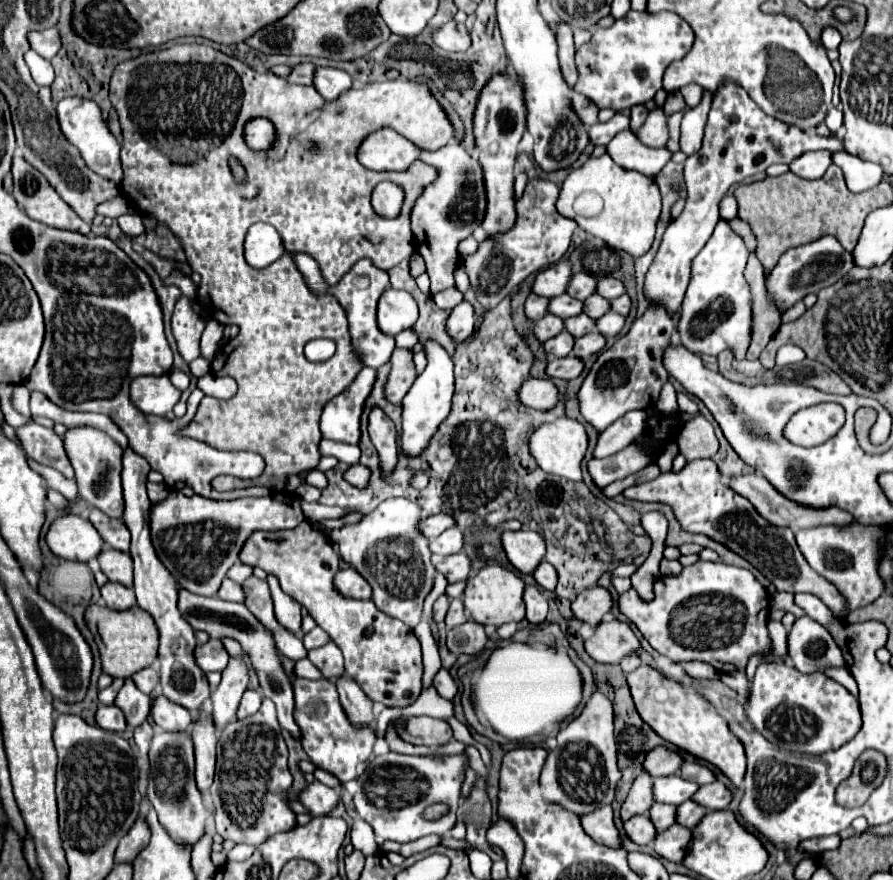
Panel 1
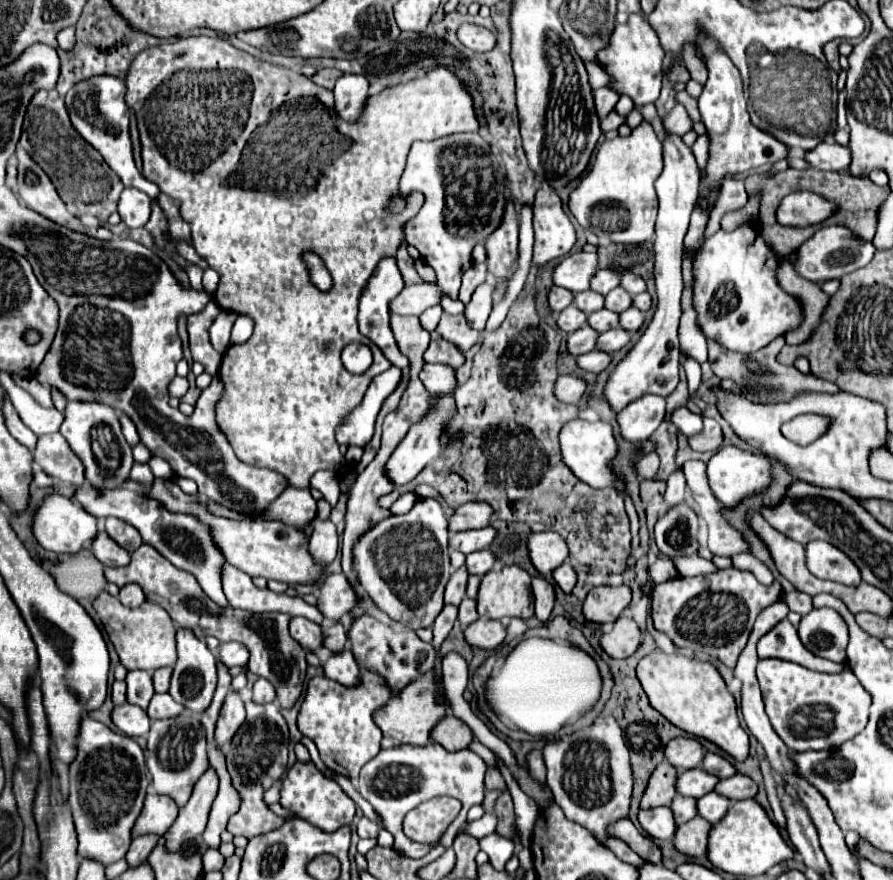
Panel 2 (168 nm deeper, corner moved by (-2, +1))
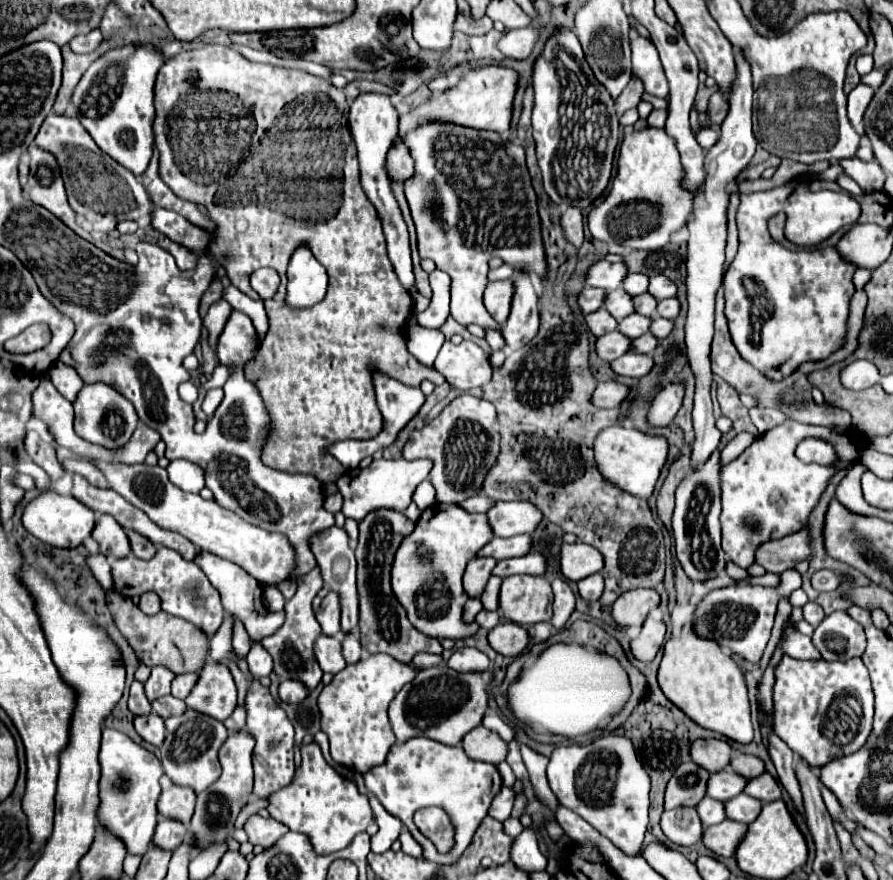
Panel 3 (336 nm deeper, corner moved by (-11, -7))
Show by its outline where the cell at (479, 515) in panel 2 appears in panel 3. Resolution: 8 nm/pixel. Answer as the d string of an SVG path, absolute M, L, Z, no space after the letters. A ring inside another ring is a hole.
M497 501L487 511L487 521L495 537L513 537L519 533L531 533L539 525L543 515L525 501Z

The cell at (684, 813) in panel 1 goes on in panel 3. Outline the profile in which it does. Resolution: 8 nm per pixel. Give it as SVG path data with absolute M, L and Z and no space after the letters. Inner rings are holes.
M741 793L735 799L729 799L725 803L725 813L727 813L727 819L739 821L739 823L745 823L747 825L747 823L751 823L759 815L761 805L763 805L761 801L751 799L749 795Z

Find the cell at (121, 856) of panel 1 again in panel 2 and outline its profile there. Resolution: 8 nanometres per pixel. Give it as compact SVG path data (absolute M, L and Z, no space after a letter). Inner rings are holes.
M148 793L144 809L134 825L134 837L146 833L164 835L176 817L178 817L178 805L172 799L168 799L166 795Z

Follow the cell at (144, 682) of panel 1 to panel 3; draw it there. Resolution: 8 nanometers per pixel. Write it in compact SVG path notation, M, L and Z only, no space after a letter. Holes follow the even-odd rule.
M183 673L183 675L177 675L171 683L171 695L177 697L177 699L185 699L185 695L191 691L191 687L195 685L195 679L197 679L197 673Z

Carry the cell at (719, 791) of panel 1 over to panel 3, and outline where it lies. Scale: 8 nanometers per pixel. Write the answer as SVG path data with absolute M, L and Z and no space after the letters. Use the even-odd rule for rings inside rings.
M763 773L763 775L755 777L755 779L749 779L749 783L743 789L743 793L751 795L753 799L765 801L765 803L781 799L781 787L769 773Z

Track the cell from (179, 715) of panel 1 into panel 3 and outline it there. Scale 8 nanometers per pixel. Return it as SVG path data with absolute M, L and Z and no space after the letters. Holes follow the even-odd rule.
M167 695L167 697L163 697L163 699L155 699L153 703L151 703L151 707L153 707L153 711L159 715L159 717L163 717L163 719L169 719L169 717L173 717L173 715L183 715L185 713L185 701L181 701L181 699L175 699L173 695Z

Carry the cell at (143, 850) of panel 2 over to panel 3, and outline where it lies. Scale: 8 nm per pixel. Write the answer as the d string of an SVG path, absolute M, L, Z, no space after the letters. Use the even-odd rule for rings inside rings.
M159 817L155 835L153 835L153 845L163 849L163 851L175 851L183 843L187 835L187 827L181 823L175 823L173 819L163 819Z

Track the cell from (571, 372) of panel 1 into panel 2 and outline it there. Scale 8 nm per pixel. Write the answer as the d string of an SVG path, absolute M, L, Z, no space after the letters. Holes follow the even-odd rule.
M598 349L578 357L578 365L586 371L592 371L592 373L602 373L610 365L610 361L612 361L612 355L604 353L604 351L598 351Z

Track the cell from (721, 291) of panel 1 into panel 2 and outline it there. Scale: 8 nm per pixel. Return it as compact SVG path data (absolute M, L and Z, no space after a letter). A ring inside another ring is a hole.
M742 223L730 233L716 231L694 263L694 305L704 335L730 351L754 353L788 331L798 329L804 321L802 303L786 293L776 277L776 269L784 259L794 263L796 253L790 253L790 257L774 253L756 223Z

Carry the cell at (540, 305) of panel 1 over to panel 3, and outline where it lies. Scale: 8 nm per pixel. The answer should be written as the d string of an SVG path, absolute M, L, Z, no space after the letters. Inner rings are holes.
M585 287L577 297L577 305L579 305L581 313L587 315L591 311L597 311L603 305L603 299L605 299L605 291L599 291L599 289L593 289L593 287Z

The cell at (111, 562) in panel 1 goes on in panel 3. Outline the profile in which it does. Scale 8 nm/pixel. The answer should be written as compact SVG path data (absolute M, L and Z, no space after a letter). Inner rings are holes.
M97 515L97 525L91 535L99 543L99 553L115 559L125 559L131 553L125 531L117 525L111 515Z

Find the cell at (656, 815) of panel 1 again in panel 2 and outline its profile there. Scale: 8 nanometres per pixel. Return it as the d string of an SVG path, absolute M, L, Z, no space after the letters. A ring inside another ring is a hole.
M676 795L670 807L672 807L674 819L676 819L678 825L686 823L686 821L690 821L690 819L694 819L698 815L696 799L690 799L690 797L684 797L684 795Z

